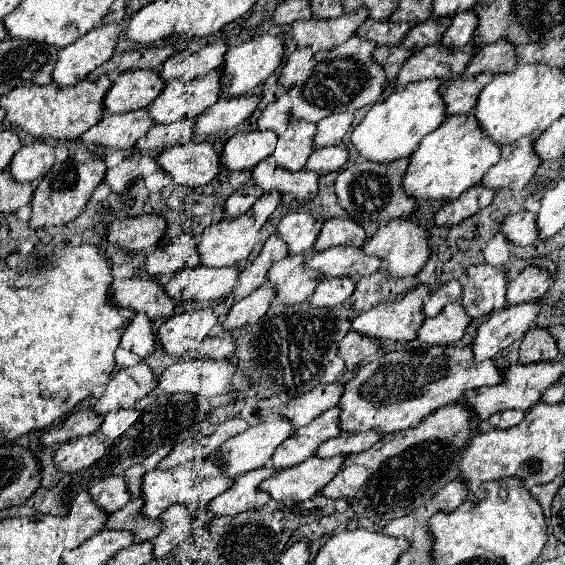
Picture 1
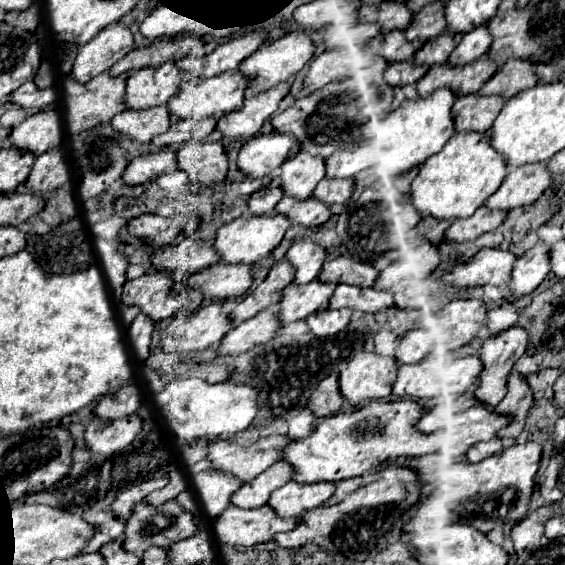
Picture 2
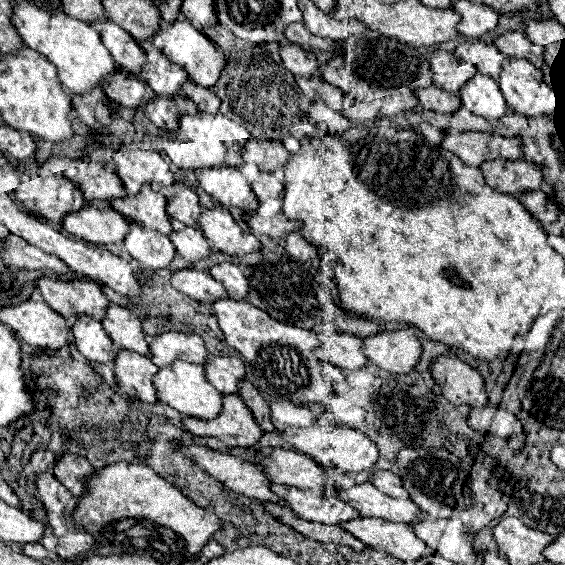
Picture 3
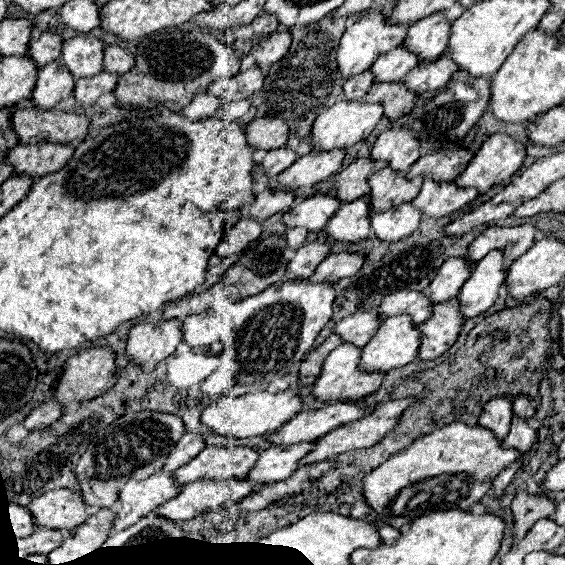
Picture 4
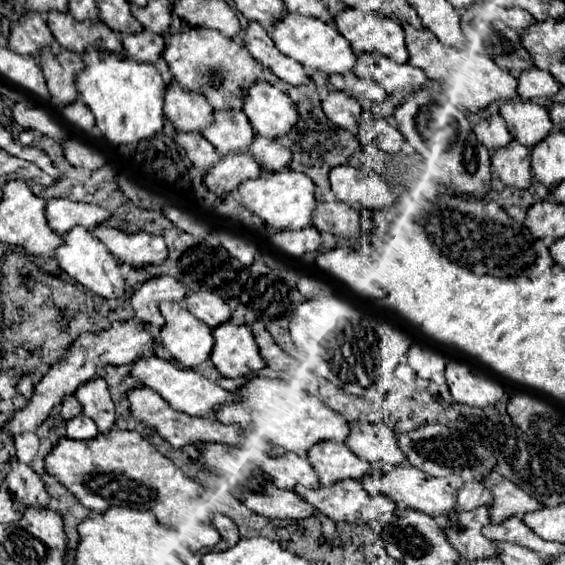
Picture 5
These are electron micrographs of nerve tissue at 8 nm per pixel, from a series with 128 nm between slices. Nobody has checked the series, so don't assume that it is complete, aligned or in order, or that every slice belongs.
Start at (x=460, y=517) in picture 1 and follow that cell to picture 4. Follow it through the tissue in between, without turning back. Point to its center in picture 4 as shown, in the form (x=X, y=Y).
(x=441, y=560)

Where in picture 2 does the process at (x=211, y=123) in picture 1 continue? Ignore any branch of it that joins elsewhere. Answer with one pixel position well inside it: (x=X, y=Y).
(x=247, y=121)

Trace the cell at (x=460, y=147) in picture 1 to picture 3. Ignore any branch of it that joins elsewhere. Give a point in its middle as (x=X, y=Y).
(x=23, y=87)

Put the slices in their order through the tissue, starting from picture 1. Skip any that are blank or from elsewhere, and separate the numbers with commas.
1, 2, 5, 4, 3

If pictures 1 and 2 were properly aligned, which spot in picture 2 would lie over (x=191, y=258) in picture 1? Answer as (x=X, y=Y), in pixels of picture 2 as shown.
(x=189, y=269)

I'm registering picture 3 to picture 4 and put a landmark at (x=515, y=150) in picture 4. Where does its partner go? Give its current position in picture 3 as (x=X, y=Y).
(x=35, y=189)

